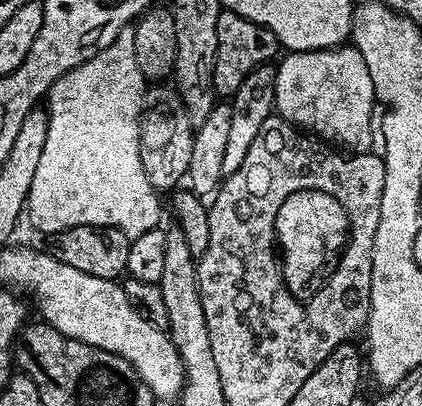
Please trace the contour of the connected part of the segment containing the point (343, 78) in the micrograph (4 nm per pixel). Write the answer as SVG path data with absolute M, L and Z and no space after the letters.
M351 44L333 46L331 50L294 50L279 59L276 71L275 113L285 122L336 148L353 154L367 154L372 149L371 112L377 105L374 80L370 80L370 68L362 60L362 52Z

